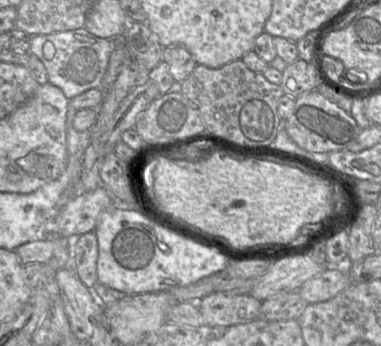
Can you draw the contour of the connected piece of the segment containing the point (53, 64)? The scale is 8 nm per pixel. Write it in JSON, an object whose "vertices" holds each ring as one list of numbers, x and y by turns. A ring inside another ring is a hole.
{"vertices":[[82,27,72,31,34,35,31,37,29,53,36,56,45,66,48,82,59,87,71,100,89,89,100,87,113,50,114,40,96,37],[46,42,51,42,55,46,52,59,46,59,43,54,43,46]]}

